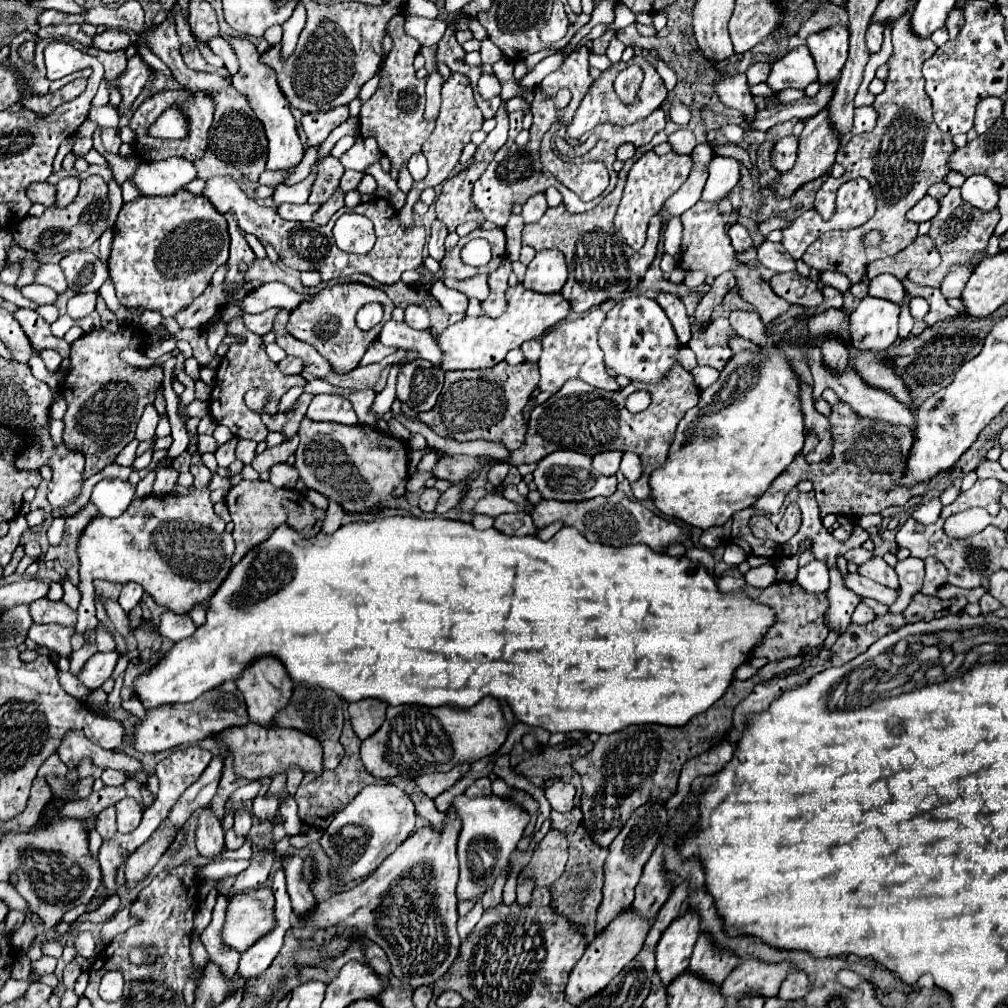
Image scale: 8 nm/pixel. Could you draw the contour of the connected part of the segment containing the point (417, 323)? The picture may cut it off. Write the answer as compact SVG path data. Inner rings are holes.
M408 305L404 311L404 321L414 329L428 329L430 327L428 311L420 305Z

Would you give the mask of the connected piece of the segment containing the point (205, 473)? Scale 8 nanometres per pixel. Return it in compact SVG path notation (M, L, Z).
M198 435L198 447L192 455L190 472L194 475L194 483L188 489L186 495L148 495L142 499L134 499L130 507L116 519L96 515L82 531L78 541L78 559L80 559L80 593L82 594L77 613L76 632L83 634L92 630L99 624L96 617L94 579L104 581L118 581L118 583L138 583L144 587L144 591L162 607L182 615L190 613L194 605L202 605L206 609L206 603L210 595L216 593L216 589L222 585L222 579L232 569L232 555L234 555L234 539L230 533L226 533L226 523L214 513L212 501L210 501L210 489L208 483L212 479L212 473L202 463L202 455L206 451L214 451L216 441L212 435Z

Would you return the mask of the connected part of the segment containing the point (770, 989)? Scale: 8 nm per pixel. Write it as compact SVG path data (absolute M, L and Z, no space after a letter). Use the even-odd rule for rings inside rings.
M758 959L744 961L728 975L726 983L722 983L720 987L720 993L726 999L742 999L752 995L760 995L766 999L774 997L778 993L778 983L782 983L790 969L794 969L794 965L790 963L768 965Z

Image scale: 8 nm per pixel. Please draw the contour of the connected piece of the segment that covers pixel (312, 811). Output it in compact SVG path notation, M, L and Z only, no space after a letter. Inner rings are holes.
M348 719L344 723L340 743L344 747L344 757L342 757L340 765L334 771L324 771L322 775L306 773L298 787L298 793L296 793L300 821L304 825L310 825L320 831L324 831L330 825L330 821L336 817L336 813L342 811L342 807L346 807L346 803L350 803L350 799L354 799L354 795L358 795L358 791L362 791L366 785L376 783L376 777L372 777L360 761L360 739L356 737Z

